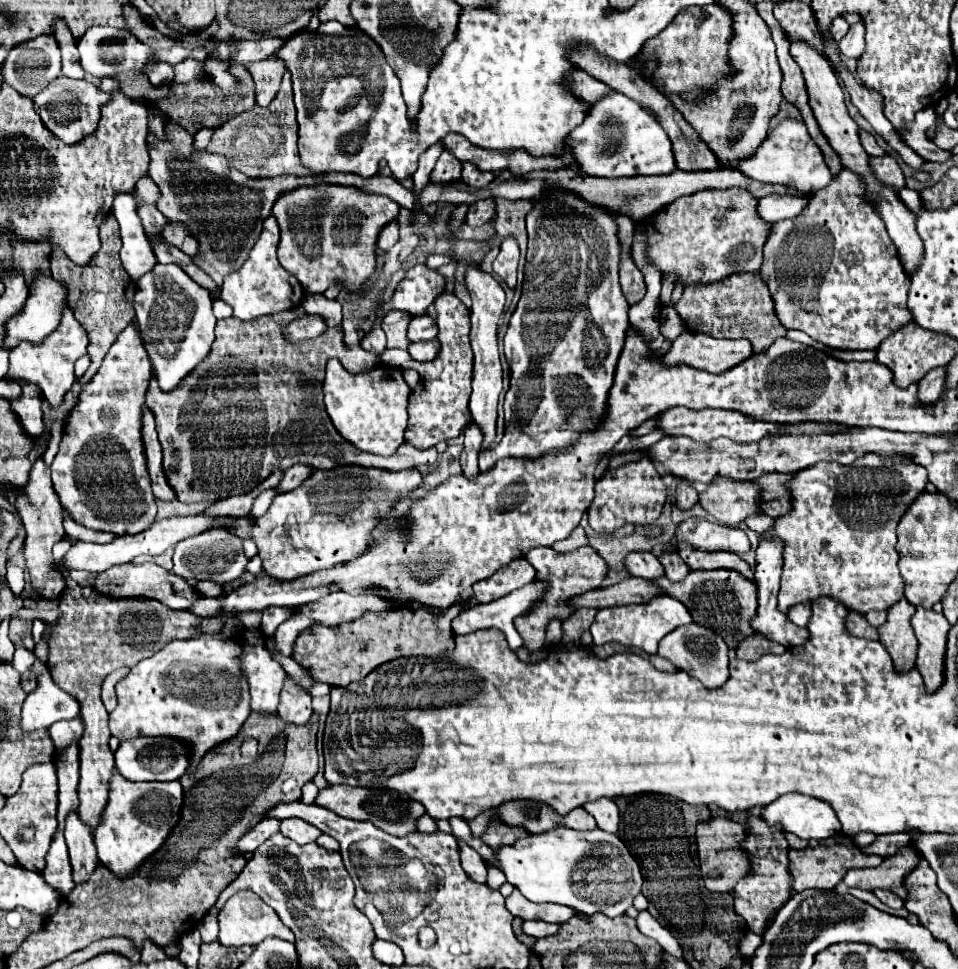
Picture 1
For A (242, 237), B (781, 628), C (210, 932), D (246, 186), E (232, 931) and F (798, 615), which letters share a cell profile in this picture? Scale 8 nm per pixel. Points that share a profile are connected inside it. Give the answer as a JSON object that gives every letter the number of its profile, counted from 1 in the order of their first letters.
{"A":1,"B":2,"C":3,"D":1,"E":4,"F":5}

